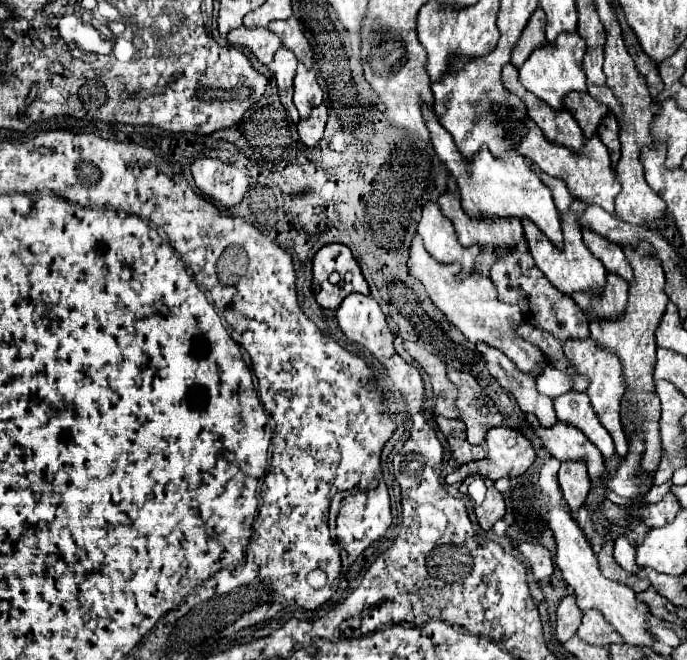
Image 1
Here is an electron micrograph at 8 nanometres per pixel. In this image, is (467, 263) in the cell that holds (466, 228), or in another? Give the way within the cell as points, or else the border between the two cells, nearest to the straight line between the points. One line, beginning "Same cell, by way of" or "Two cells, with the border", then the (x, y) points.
Two cells, with the border (437, 202), (445, 217), (453, 224), (459, 243), (466, 248), (472, 246), (482, 248)

